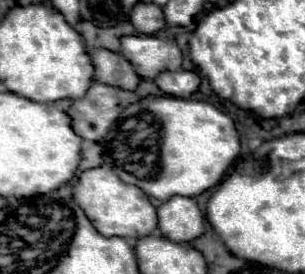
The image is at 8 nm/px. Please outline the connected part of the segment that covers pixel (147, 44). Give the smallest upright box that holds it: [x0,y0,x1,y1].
[121,36,181,78]

